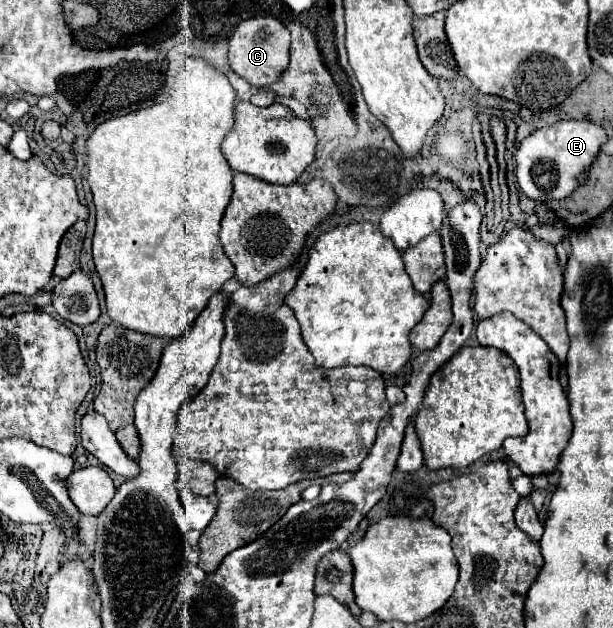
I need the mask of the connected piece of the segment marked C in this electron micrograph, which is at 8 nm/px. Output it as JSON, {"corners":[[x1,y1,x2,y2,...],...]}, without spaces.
{"corners":[[273,17,247,19,235,29,233,37,229,39,229,65,239,77,243,77,253,87,271,85,281,77,281,73,289,65,289,43,291,33,279,19]]}

